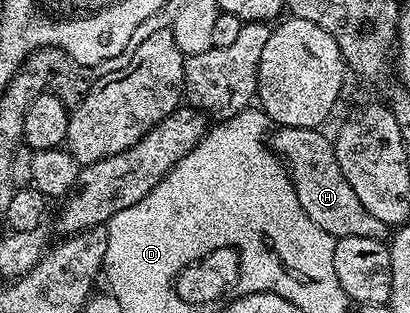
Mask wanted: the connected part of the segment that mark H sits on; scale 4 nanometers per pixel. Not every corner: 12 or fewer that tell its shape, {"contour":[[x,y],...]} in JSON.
{"contour":[[277,127],[310,222],[337,240],[387,241],[320,128]]}

